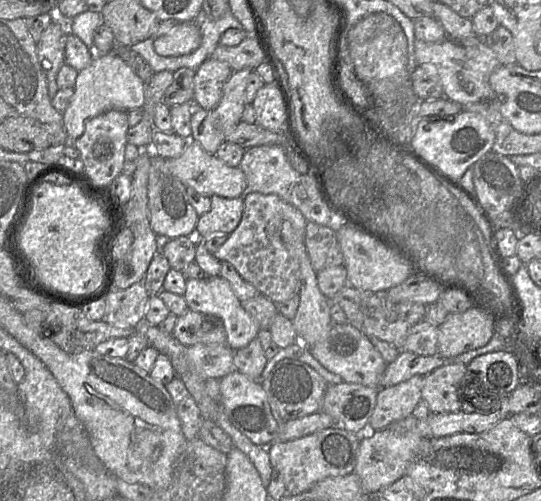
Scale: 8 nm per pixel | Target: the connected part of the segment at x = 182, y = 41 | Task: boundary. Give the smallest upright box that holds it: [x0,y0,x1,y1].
[154,21,201,57]

